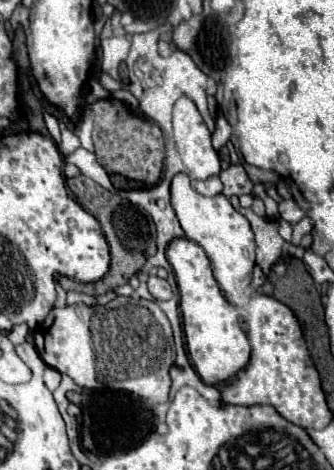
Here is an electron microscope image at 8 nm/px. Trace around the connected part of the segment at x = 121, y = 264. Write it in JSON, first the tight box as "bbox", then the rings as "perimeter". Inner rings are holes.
{"bbox":[66,176,156,296],"perimeter":[[[78,176],[78,178],[70,178],[66,180],[68,188],[72,190],[72,194],[76,196],[76,200],[90,212],[94,214],[94,218],[100,222],[102,232],[108,240],[110,246],[110,270],[108,274],[92,284],[84,284],[82,294],[92,294],[92,296],[100,296],[124,282],[128,282],[128,278],[136,272],[140,272],[140,268],[144,266],[144,262],[156,252],[156,228],[152,222],[152,216],[140,208],[134,206],[132,202],[128,202],[126,198],[108,192],[106,188],[102,188],[100,184],[96,184],[94,180],[86,178],[86,176]]]}

